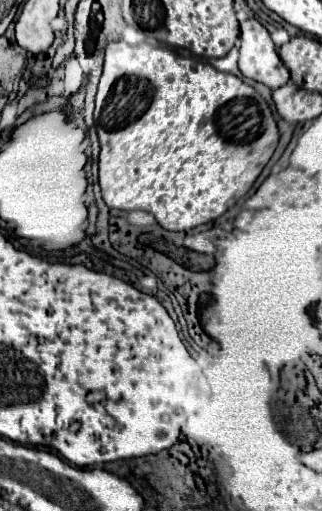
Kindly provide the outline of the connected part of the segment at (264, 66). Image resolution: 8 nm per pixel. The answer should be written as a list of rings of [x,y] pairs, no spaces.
[[[258,20],[240,24],[240,72],[246,78],[266,84],[276,90],[290,80],[290,72],[280,60],[268,30]]]

